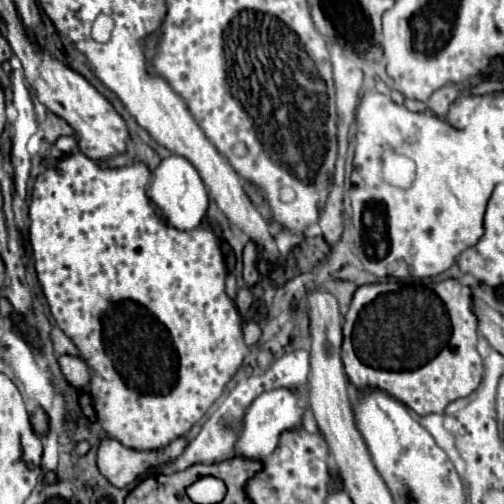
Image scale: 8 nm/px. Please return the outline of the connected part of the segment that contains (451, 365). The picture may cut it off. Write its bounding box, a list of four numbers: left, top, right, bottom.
[342,279,482,415]

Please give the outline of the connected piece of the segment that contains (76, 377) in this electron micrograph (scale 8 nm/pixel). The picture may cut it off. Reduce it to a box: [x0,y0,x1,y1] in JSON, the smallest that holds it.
[58,355,90,389]

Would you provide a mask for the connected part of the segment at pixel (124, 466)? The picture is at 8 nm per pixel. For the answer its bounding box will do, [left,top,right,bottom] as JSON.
[98,437,188,489]

